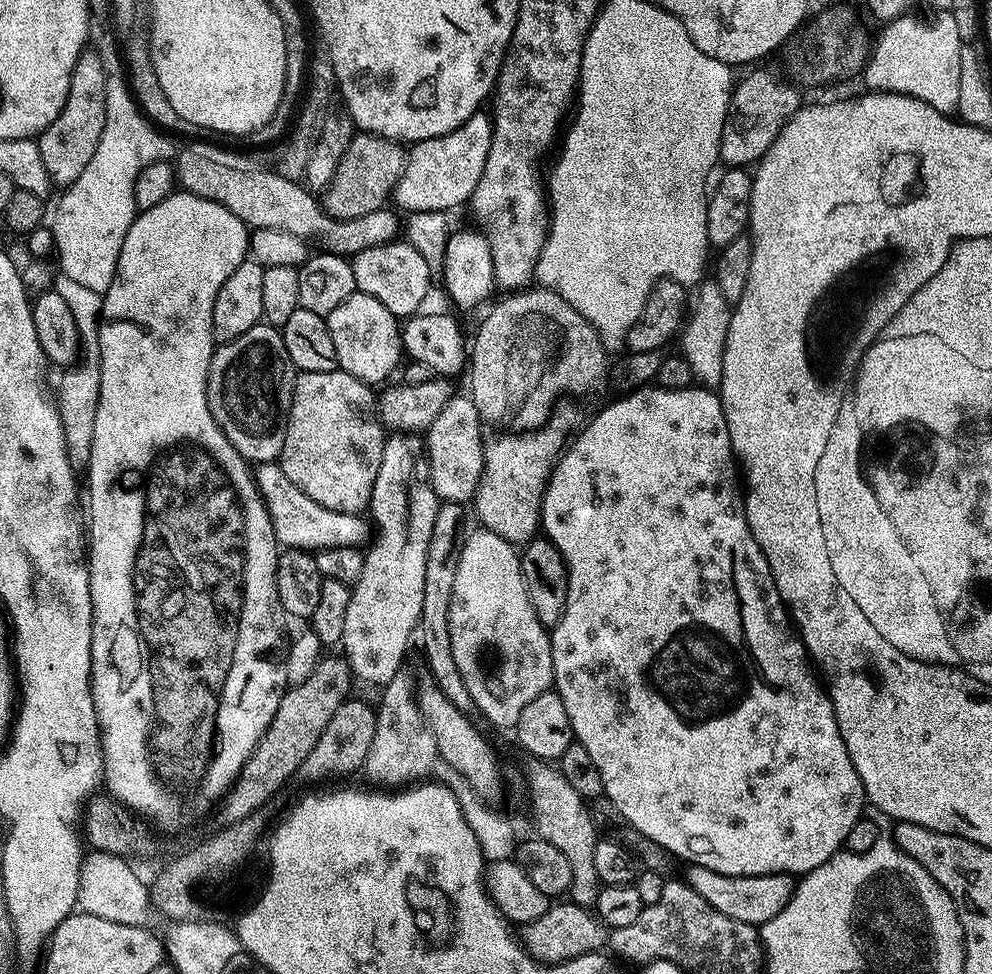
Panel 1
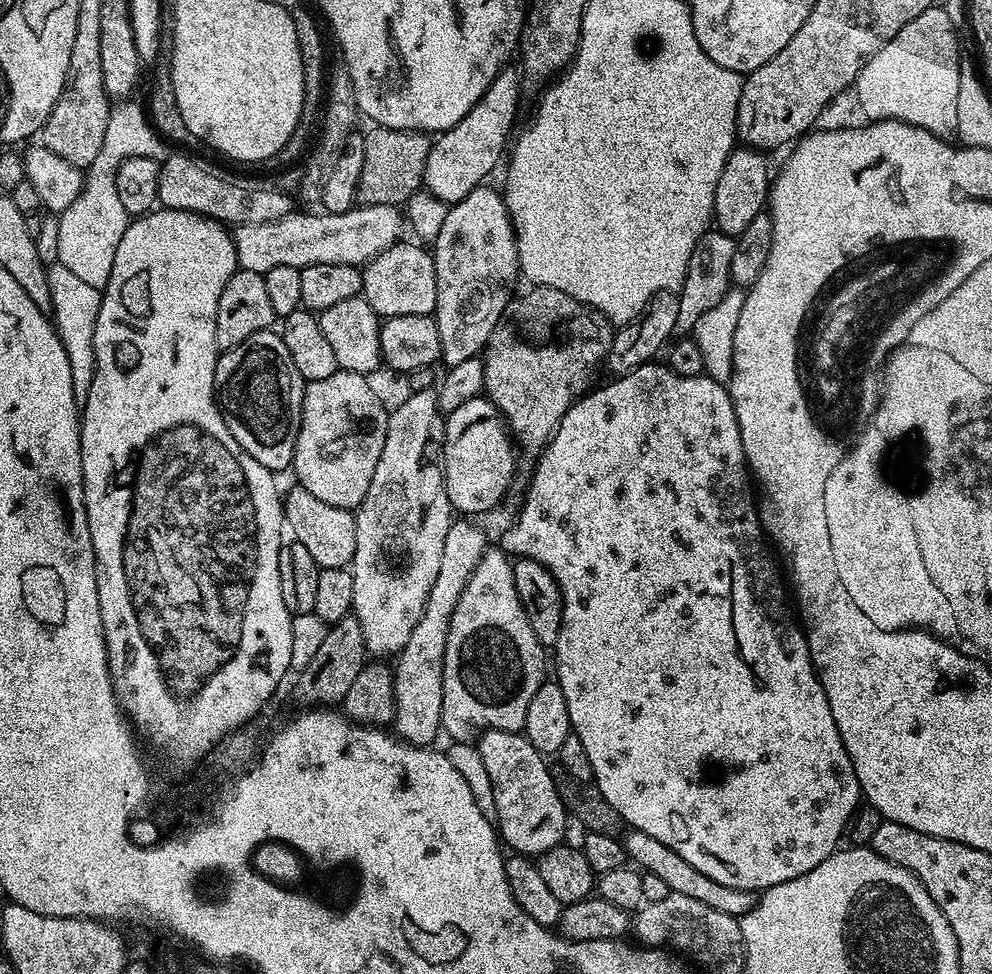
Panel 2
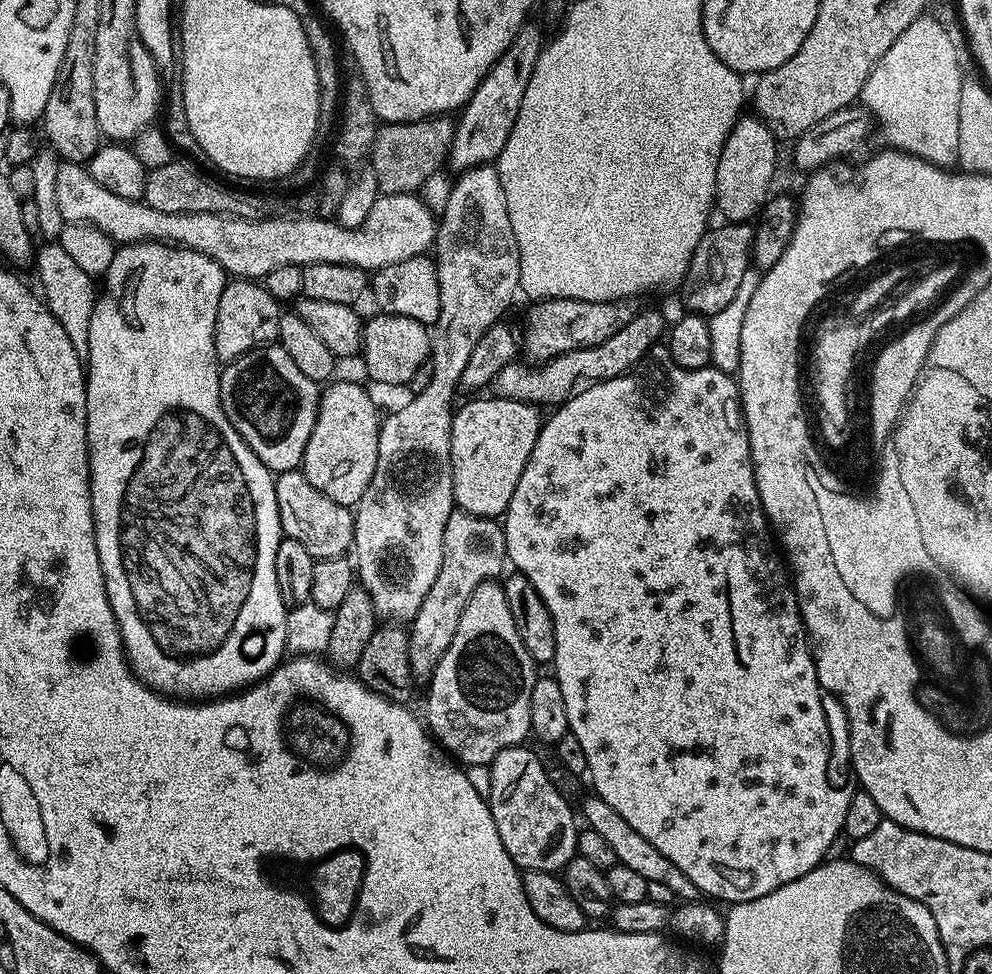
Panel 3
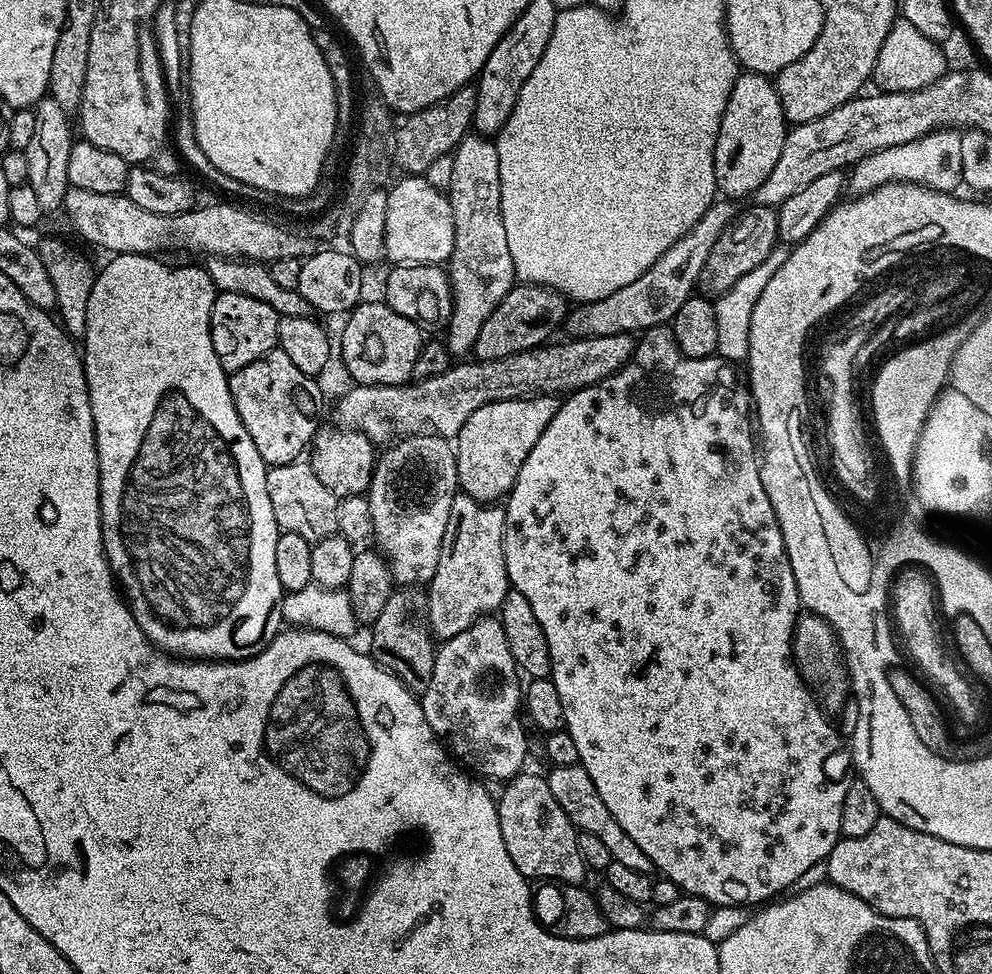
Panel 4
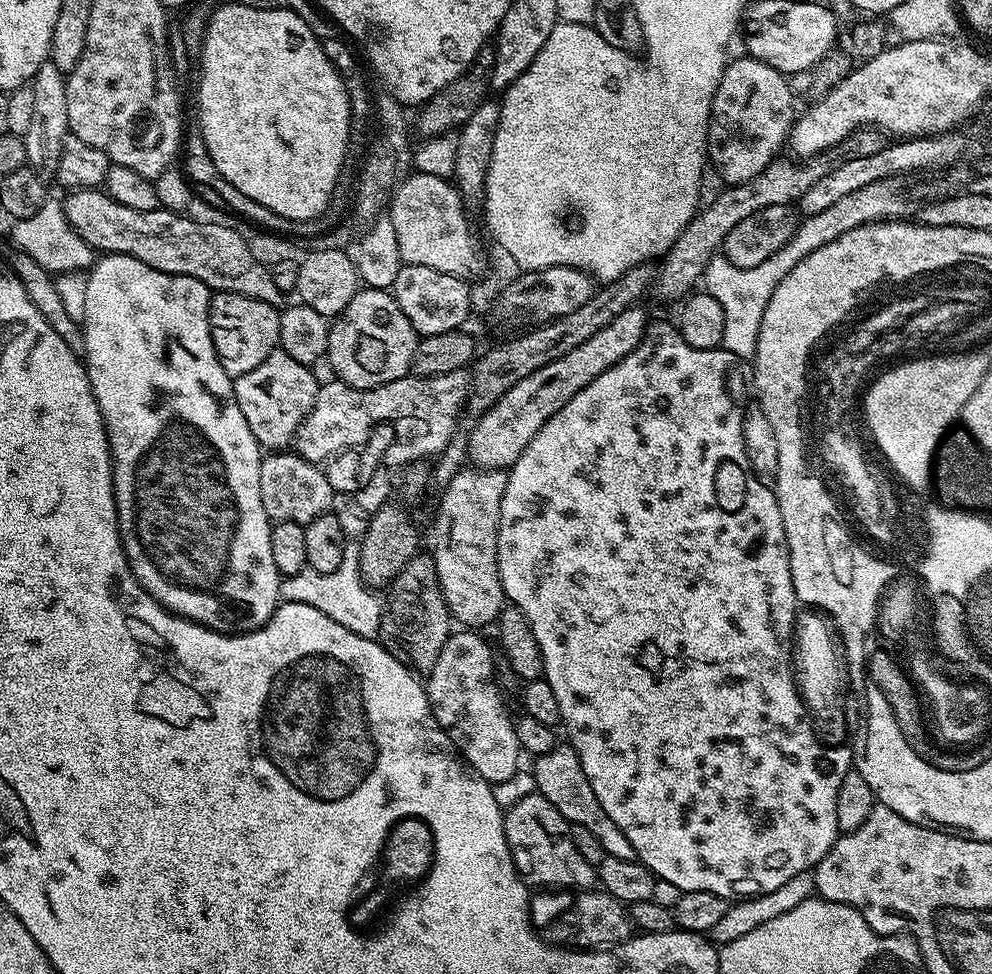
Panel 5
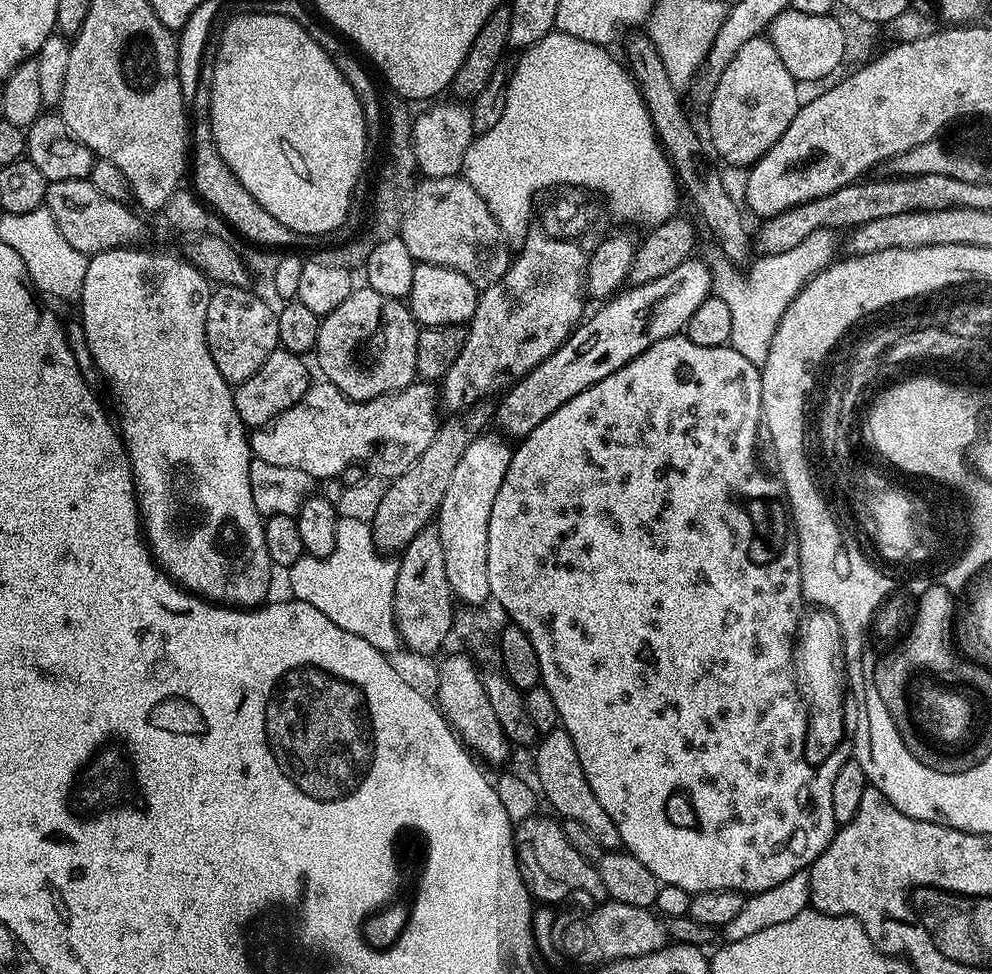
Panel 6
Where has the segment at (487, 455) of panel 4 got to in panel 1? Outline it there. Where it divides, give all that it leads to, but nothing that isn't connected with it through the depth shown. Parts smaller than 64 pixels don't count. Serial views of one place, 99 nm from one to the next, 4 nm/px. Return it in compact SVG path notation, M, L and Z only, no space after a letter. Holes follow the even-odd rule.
M453 395L442 414L426 429L426 447L432 488L437 497L444 502L467 505L475 497L484 473L484 439L471 395Z

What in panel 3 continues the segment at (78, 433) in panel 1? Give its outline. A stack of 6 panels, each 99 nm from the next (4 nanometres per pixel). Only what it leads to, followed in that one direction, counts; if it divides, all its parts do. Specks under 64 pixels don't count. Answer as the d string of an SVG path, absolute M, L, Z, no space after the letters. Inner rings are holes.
M44 242L35 249L34 267L40 279L39 291L47 304L50 314L58 318L58 326L66 330L66 338L70 338L74 350L82 358L87 357L90 342L90 318L94 314L98 295L97 281L74 262L72 255L66 254L59 242Z

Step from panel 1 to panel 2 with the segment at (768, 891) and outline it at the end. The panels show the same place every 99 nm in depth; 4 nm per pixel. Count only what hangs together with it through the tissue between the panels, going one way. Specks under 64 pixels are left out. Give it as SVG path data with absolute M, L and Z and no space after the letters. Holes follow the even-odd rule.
M628 830L623 833L622 843L625 857L641 873L649 872L655 874L657 878L663 878L669 892L686 894L686 898L694 898L714 910L722 910L722 914L730 914L737 918L745 916L758 903L757 893L734 890L732 886L722 886L720 882L714 882L714 878L706 878L706 874L694 870L694 866L690 866L690 862L686 862L682 858L682 854L674 854L674 850L670 850L670 846L658 842L658 838L650 838L650 834Z

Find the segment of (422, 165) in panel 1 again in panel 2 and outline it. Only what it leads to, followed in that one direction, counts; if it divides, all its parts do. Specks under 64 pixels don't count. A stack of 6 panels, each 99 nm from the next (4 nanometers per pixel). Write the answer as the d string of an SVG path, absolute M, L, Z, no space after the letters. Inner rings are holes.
M512 66L501 68L494 82L490 82L486 94L478 98L470 114L466 114L462 122L458 122L450 130L439 133L433 139L430 158L426 158L423 187L450 206L466 198L470 190L481 187L487 181L484 179L495 170L500 155L501 160L505 155L510 133L517 127L516 111L520 108L522 76L515 67L513 68Z

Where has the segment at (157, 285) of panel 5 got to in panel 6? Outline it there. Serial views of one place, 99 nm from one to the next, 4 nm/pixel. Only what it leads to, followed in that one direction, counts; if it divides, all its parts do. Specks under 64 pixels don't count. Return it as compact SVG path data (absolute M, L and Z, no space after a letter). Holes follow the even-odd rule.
M140 247L111 248L105 252L97 252L91 257L78 307L80 307L81 316L79 319L84 325L85 336L89 342L90 352L96 360L96 367L99 368L99 375L105 381L108 379L108 384L112 387L117 402L120 403L120 412L124 415L121 420L118 420L118 428L122 433L124 448L128 452L128 461L132 467L132 477L136 487L136 505L140 507L144 539L147 540L148 549L152 551L152 558L158 567L171 580L176 581L185 592L192 592L195 596L202 596L205 600L219 602L225 606L254 608L269 599L268 587L272 584L274 565L266 554L264 520L260 511L254 506L254 494L250 494L250 466L254 459L250 447L250 436L236 409L233 389L228 381L222 378L208 349L206 310L213 289L210 287L208 277L183 255L180 257L172 252L151 252L148 248Z

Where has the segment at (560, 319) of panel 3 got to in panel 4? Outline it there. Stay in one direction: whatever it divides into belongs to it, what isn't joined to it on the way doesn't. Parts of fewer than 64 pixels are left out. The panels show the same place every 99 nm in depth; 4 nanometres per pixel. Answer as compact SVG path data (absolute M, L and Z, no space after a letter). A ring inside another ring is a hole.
M717 199L708 207L706 214L698 218L693 228L674 242L674 246L670 246L670 250L666 250L666 254L662 254L662 258L658 258L642 278L634 278L630 286L622 286L622 290L614 290L614 294L601 300L589 300L573 307L566 317L567 335L572 338L609 336L619 332L631 333L632 328L643 330L671 322L682 302L689 300L697 291L702 266L706 264L706 257L718 240L718 234L722 234L731 220L736 219L738 208L732 204L735 203L731 199Z

